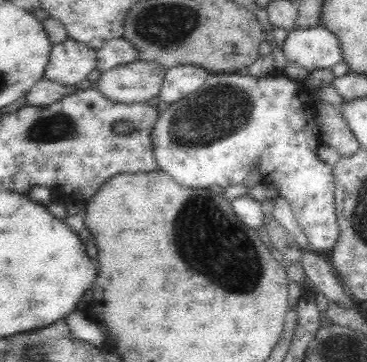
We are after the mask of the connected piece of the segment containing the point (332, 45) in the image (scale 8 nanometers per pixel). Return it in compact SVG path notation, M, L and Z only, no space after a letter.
M322 23L309 29L291 29L281 50L287 63L295 62L309 72L325 70L342 60L341 46Z

